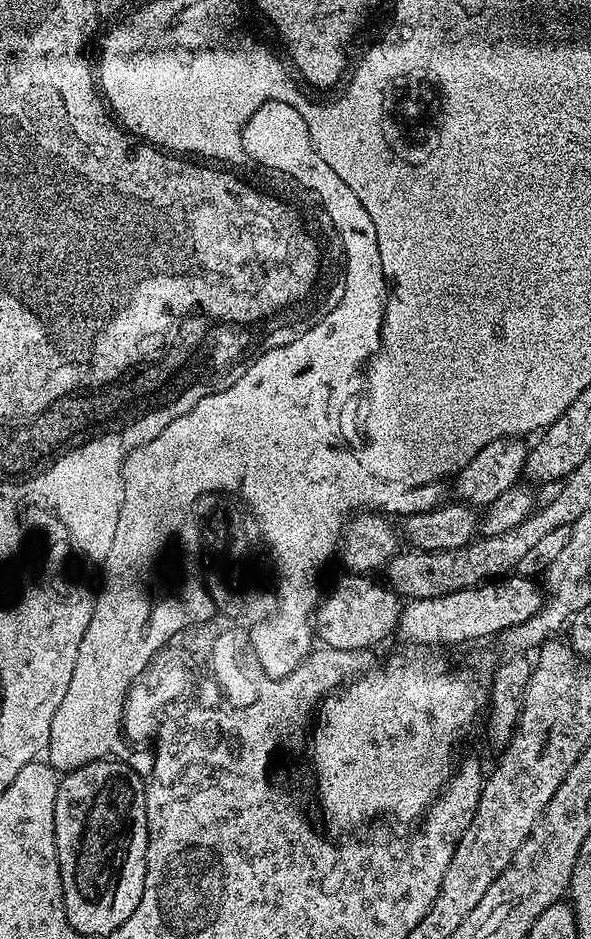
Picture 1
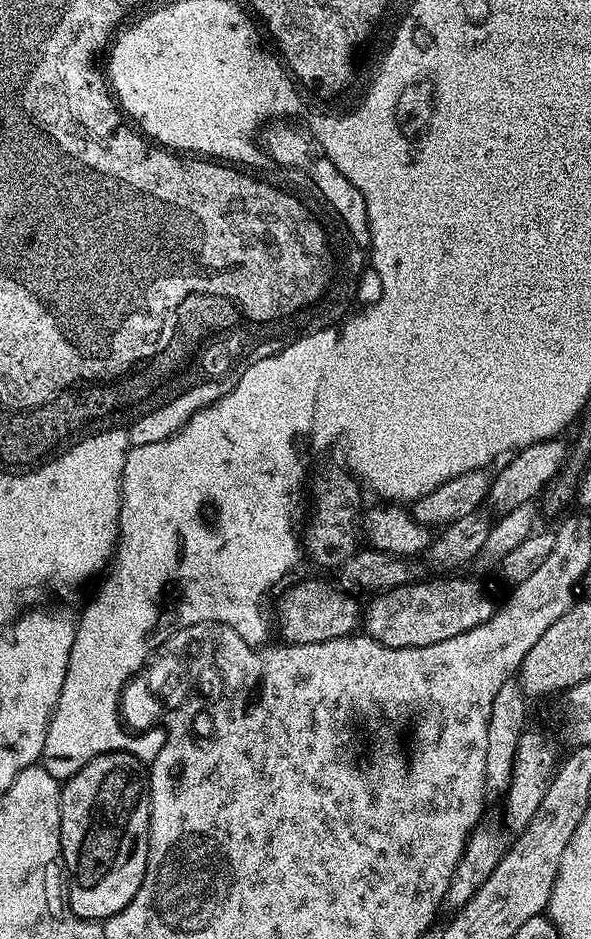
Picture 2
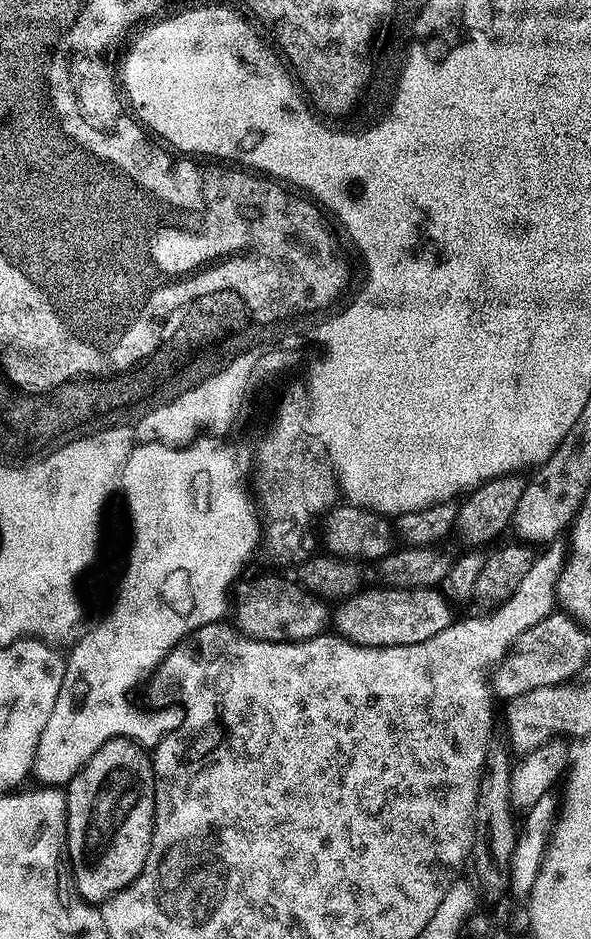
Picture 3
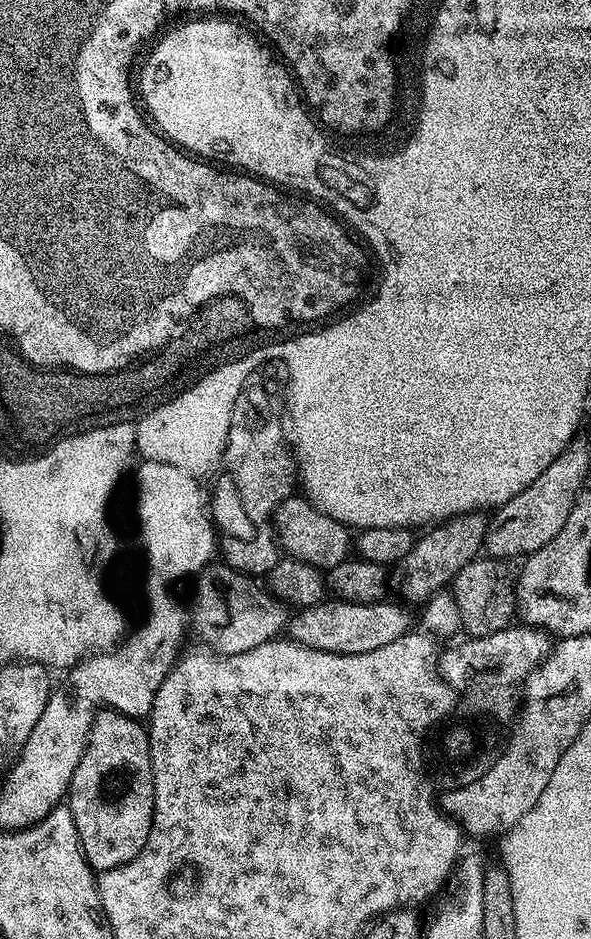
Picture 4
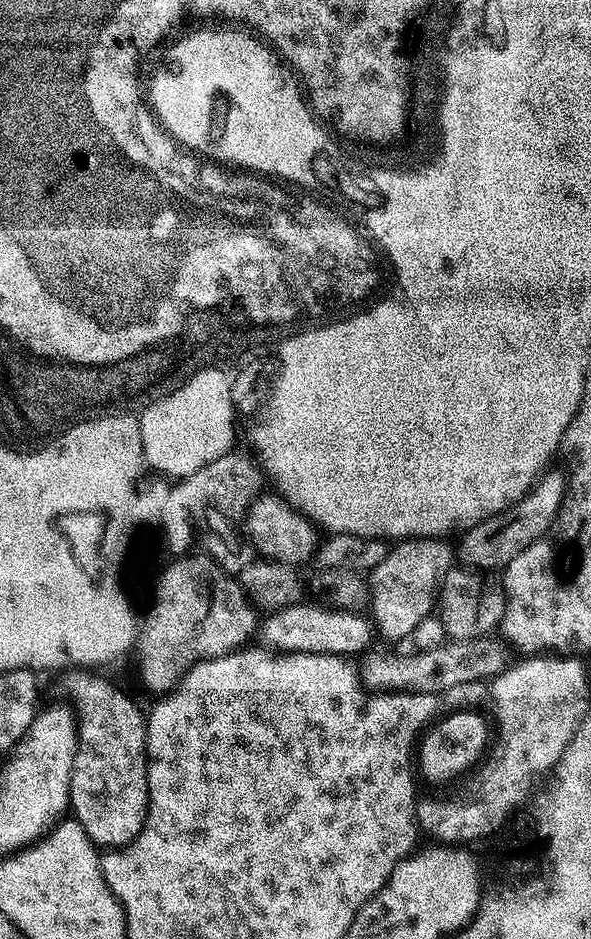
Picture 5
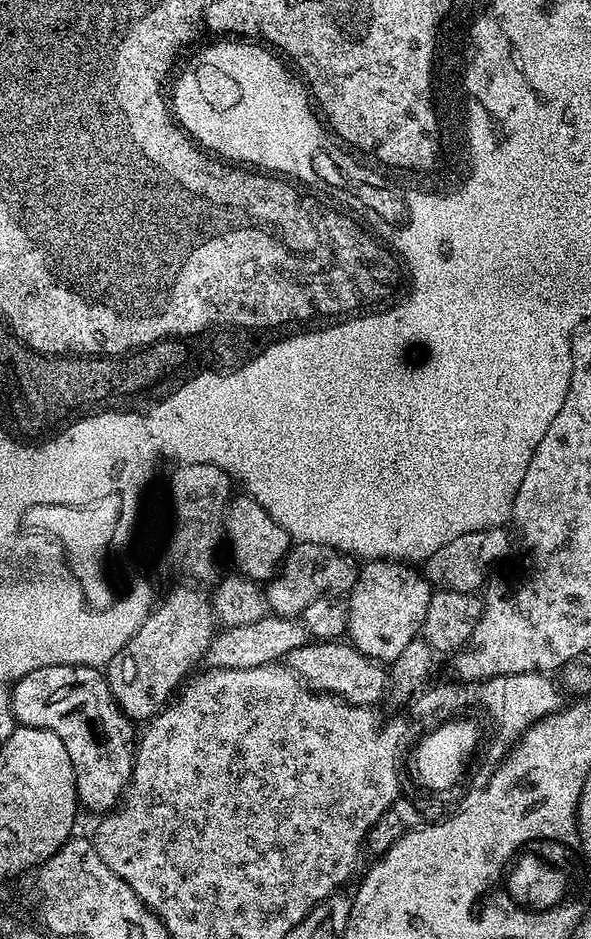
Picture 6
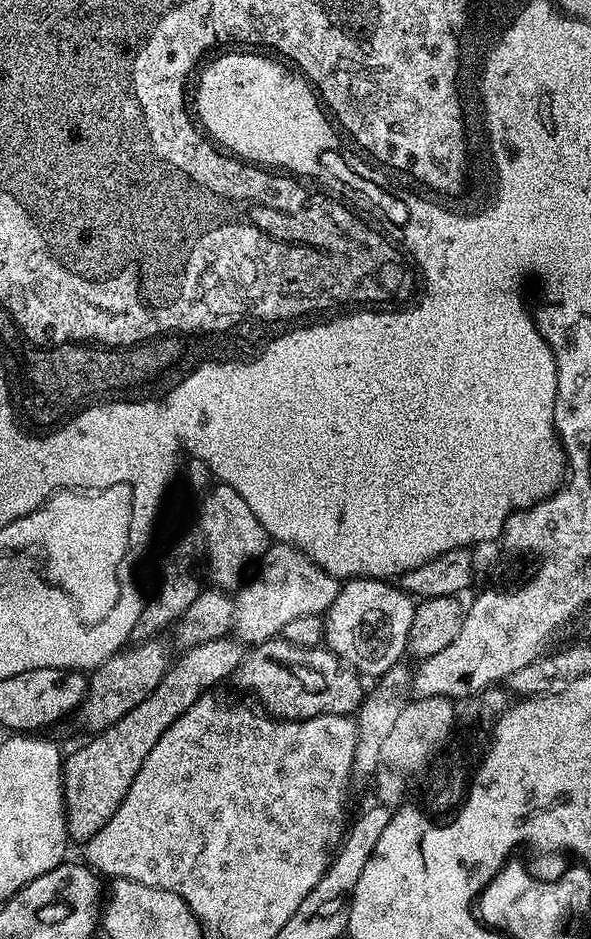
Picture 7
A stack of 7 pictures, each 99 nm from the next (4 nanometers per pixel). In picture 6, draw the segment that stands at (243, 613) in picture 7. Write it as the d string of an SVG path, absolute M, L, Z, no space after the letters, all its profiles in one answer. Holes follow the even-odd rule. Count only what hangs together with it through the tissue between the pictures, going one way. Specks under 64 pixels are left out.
M293 543L276 575L267 581L269 609L278 616L299 617L306 610L306 606L314 602L314 598L327 595L343 597L351 593L359 576L360 568L357 561L347 552L340 552L339 549L325 544Z

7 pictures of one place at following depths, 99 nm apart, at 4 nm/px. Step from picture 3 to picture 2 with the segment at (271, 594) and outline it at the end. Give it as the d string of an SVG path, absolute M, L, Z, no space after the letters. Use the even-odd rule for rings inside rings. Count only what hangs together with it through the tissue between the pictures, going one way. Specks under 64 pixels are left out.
M304 580L281 598L280 605L276 608L276 620L280 623L280 632L288 644L330 642L351 636L361 627L362 604L356 601L359 599L335 583L332 584L327 584L324 580Z

